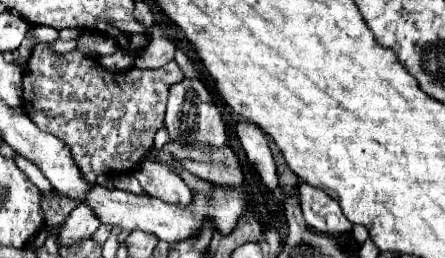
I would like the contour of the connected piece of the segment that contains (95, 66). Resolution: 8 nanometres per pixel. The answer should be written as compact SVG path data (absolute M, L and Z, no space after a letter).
M36 44L24 68L22 100L30 120L40 130L64 140L84 180L96 184L98 174L126 174L144 160L156 130L164 124L168 86L182 78L174 60L162 68L134 66L124 72L108 72L98 60L78 50L60 54L46 44Z

